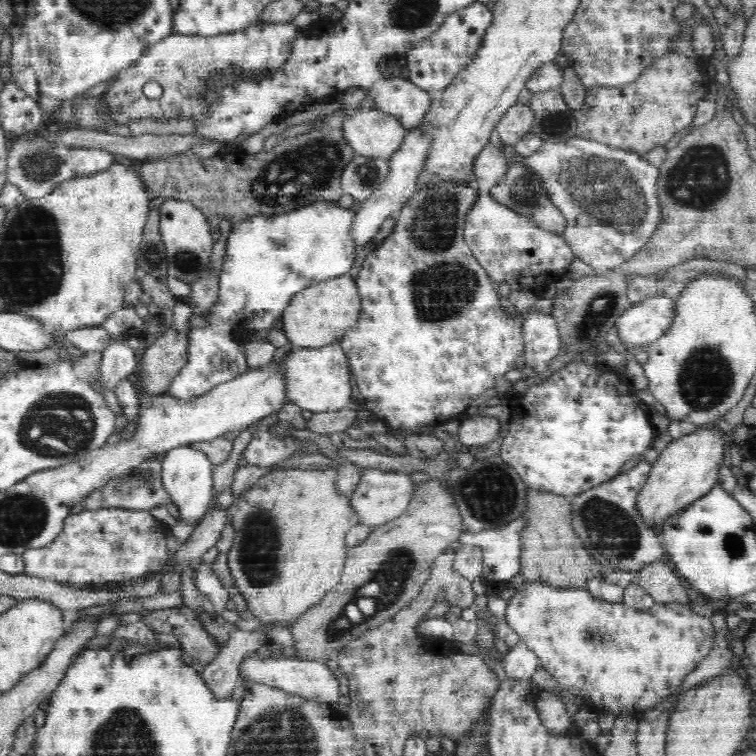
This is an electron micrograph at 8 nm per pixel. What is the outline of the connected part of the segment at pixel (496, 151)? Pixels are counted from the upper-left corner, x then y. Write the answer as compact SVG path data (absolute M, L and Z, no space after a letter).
M489 141L475 161L474 183L472 186L480 194L485 194L490 188L498 186L507 170L508 160L506 160L506 156L499 147Z

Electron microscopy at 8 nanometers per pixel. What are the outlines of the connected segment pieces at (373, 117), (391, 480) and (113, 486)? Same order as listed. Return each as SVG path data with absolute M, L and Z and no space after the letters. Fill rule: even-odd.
M376 108L353 111L342 123L355 153L388 160L399 150L408 130L394 115Z
M360 468L360 484L351 493L350 506L357 515L360 524L365 524L373 529L390 523L397 516L404 514L407 506L416 492L416 486L405 472L384 472L373 468Z
M154 458L145 460L139 464L132 472L126 476L116 477L111 482L101 487L97 491L93 491L91 495L84 499L83 510L99 509L99 508L125 508L136 510L150 510L154 506L167 505L172 502L170 494L166 491L162 482L161 464Z

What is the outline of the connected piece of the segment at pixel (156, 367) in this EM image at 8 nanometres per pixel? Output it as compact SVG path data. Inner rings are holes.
M169 328L152 342L140 358L140 372L136 373L134 379L147 395L163 395L171 388L174 378L184 368L188 360L188 335L186 331L177 331Z

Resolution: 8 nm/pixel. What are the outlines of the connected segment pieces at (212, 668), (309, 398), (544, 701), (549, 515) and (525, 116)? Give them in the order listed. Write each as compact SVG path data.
M236 629L217 655L204 667L202 675L216 697L230 697L240 681L240 665L244 656L268 642L263 632L244 632Z
M339 341L324 345L322 348L294 347L283 359L283 369L287 376L287 402L293 402L302 409L316 412L332 412L353 406L352 384L350 384L351 368L347 353Z
M539 691L536 708L544 725L556 735L570 734L571 716L566 711L566 701L556 696L555 692Z
M528 488L526 508L521 516L526 516L526 526L520 538L520 574L527 582L546 583L561 590L586 589L588 579L603 577L601 564L589 555L569 522L568 498Z
M518 102L502 115L495 128L504 145L513 145L530 133L533 120L534 111L529 105Z

